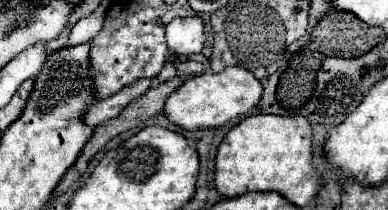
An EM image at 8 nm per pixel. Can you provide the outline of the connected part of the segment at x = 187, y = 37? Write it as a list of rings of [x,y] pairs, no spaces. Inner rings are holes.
[[[198,16],[174,18],[166,26],[168,48],[178,52],[178,56],[198,54],[204,44],[204,22]]]

